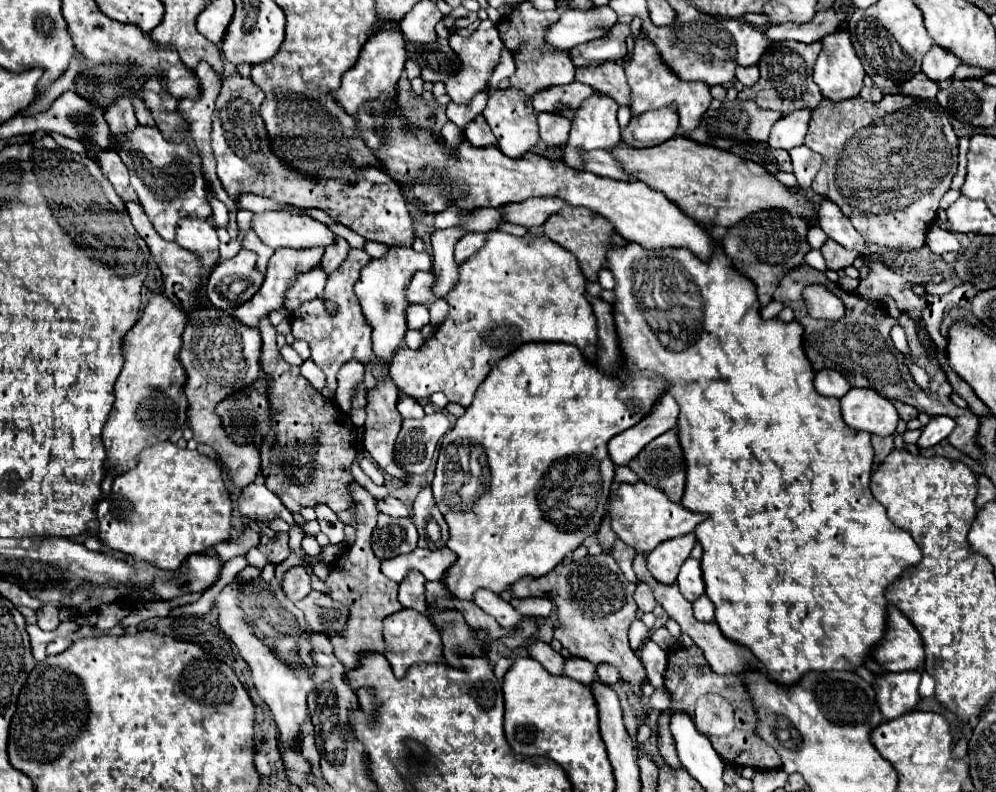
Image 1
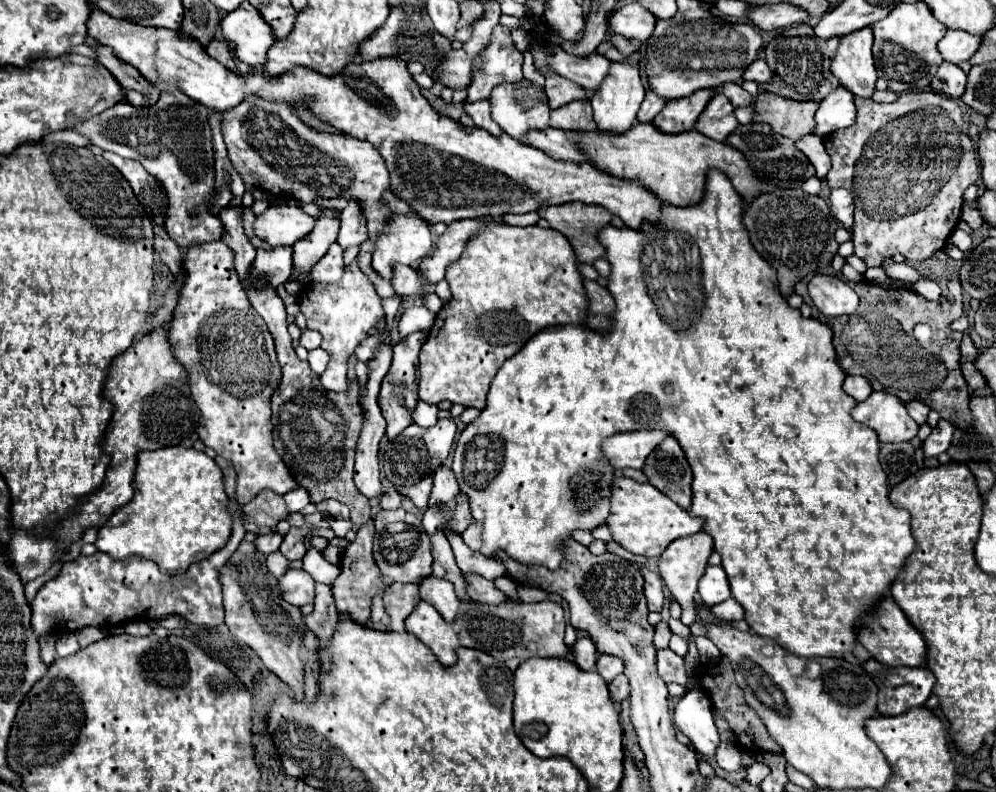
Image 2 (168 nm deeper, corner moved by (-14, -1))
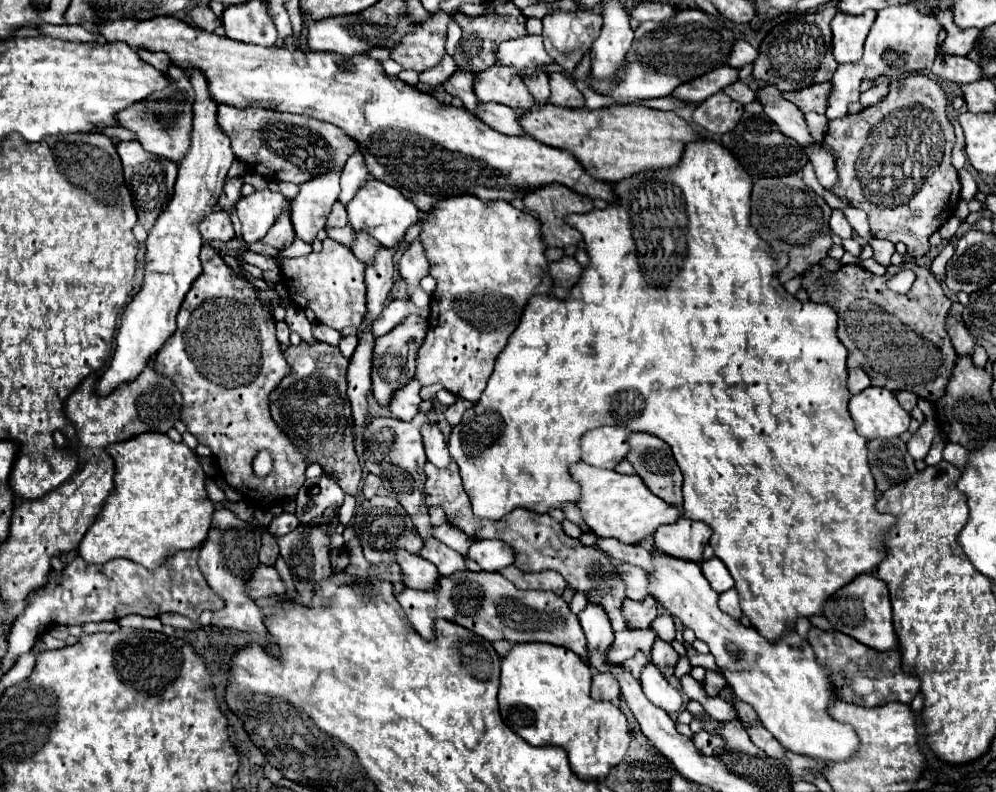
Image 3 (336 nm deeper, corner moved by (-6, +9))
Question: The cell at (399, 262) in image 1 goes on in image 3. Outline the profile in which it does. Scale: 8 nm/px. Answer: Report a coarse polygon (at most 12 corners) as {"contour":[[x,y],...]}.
{"contour":[[368,180],[346,204],[352,228],[382,246],[404,240],[418,208]]}

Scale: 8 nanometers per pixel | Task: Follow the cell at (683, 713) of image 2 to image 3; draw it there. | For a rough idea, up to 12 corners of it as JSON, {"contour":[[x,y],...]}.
{"contour":[[654,662],[642,668],[640,684],[650,702],[668,714],[686,704]]}

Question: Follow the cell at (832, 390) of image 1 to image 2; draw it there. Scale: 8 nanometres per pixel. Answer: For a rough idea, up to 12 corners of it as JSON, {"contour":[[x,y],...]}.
{"contour":[[846,376],[844,392],[856,402],[870,396],[872,388],[862,376]]}

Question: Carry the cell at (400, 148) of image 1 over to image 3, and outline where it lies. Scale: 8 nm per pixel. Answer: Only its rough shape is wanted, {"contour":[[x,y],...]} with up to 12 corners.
{"contour":[[172,16],[100,36],[202,70],[210,96],[330,122],[420,212],[558,182],[572,154],[514,138],[364,54],[262,48]]}

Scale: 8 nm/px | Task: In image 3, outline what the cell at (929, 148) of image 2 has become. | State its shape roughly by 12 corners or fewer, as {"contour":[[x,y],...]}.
{"contour":[[936,80],[828,122],[836,196],[918,258],[960,202]]}

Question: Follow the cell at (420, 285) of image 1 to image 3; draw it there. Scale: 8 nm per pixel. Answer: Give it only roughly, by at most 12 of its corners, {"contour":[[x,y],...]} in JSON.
{"contour":[[354,230],[352,252],[364,264],[374,260],[380,242]]}

